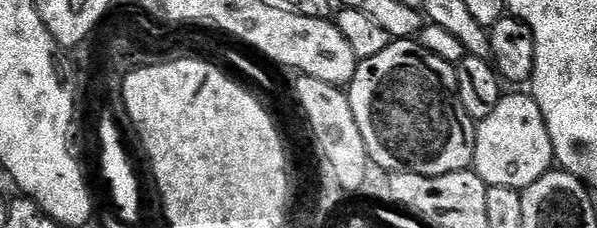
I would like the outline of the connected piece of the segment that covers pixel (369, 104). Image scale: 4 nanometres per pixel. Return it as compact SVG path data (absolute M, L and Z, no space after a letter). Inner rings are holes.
M390 40L379 55L371 55L371 59L358 61L357 70L353 76L353 81L347 86L349 102L351 103L351 115L355 115L355 123L359 126L359 135L363 135L363 143L369 152L369 160L374 166L386 169L386 174L410 173L411 175L427 175L428 177L438 177L439 175L451 175L464 169L469 169L473 164L473 142L474 134L471 132L470 118L461 102L459 87L457 86L457 70L447 59L439 59L439 55L431 55L427 47L423 47L420 40L394 41Z

